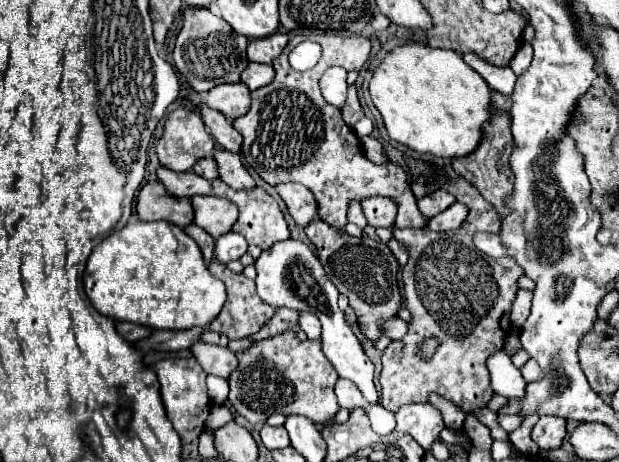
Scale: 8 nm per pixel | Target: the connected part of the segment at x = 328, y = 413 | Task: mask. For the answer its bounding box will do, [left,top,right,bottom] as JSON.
[228,330,340,424]

